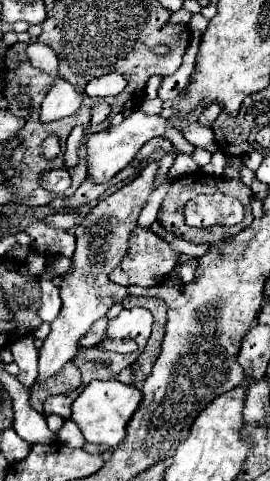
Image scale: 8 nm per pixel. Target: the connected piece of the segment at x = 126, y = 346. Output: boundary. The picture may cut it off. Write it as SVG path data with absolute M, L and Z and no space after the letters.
M107 339L107 341L99 343L99 349L115 353L133 353L137 349L137 343L129 341L129 339Z

